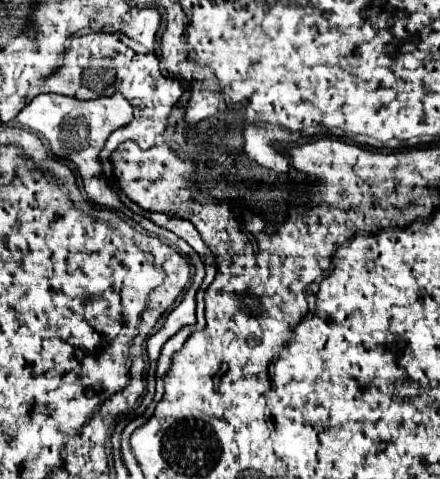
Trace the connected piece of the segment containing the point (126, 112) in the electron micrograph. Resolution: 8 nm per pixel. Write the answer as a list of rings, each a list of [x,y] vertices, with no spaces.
[[[44,93],[44,95],[38,95],[16,119],[22,127],[44,135],[44,139],[50,143],[50,151],[54,153],[56,159],[68,159],[76,165],[76,171],[82,177],[84,191],[86,191],[90,203],[100,205],[100,207],[118,209],[118,211],[124,209],[124,205],[118,201],[116,193],[110,189],[110,185],[102,177],[100,161],[98,161],[98,153],[102,151],[108,135],[114,129],[120,129],[132,121],[132,107],[120,93],[102,97],[96,101],[76,101],[72,97]]]

